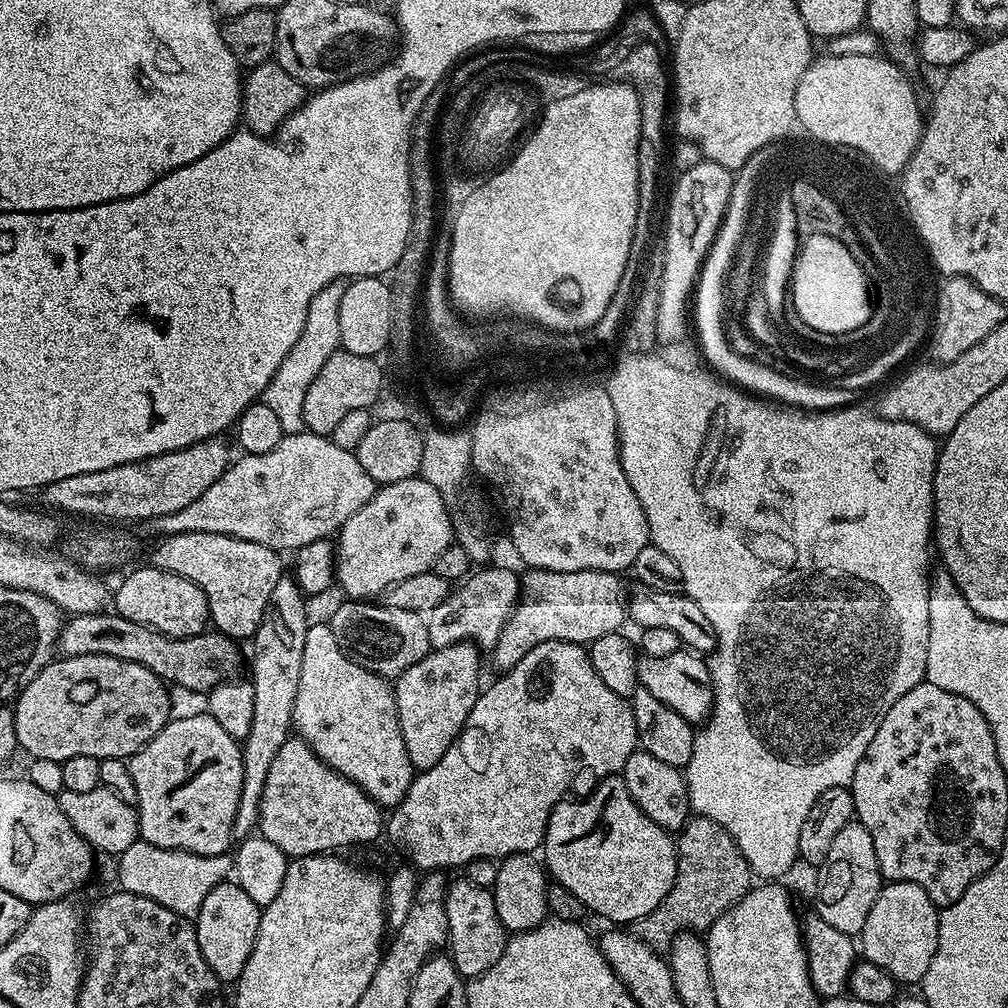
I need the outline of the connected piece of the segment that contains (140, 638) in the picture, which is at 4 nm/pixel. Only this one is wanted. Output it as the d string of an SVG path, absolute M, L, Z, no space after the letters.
M112 610L81 616L69 615L63 621L58 641L61 657L102 654L110 658L122 658L126 662L138 662L138 666L146 666L146 670L169 685L177 684L188 692L201 694L207 694L225 680L241 675L240 652L236 648L239 648L237 641L215 630L205 630L198 636L179 640L173 636L164 636L138 622L130 622L130 618L122 618Z

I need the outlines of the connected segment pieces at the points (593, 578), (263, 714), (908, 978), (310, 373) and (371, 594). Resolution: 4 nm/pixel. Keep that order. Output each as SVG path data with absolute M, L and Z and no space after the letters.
M528 568L520 581L520 602L510 614L498 642L490 650L494 663L505 673L534 646L551 640L574 642L591 646L602 634L621 631L626 624L630 608L626 603L626 588L619 575L598 570L574 570L573 572L551 572L541 568Z
M281 575L278 586L270 593L270 602L266 606L266 614L258 626L254 637L256 645L252 648L252 676L250 683L254 686L254 719L250 725L250 734L242 742L242 798L238 798L238 814L234 814L233 837L244 841L257 831L260 823L260 803L262 789L266 787L266 774L270 774L270 765L274 762L278 750L282 750L282 742L290 738L293 731L292 715L294 714L294 698L298 698L298 678L302 678L302 650L306 650L306 630L310 623L306 597L301 592L291 575Z
M905 880L885 883L874 898L874 906L870 906L870 914L866 914L866 926L862 926L858 937L859 951L863 959L882 966L901 985L919 985L938 950L939 921L937 906L922 886Z
M337 282L326 285L314 294L314 302L310 302L310 310L306 310L306 326L302 326L302 334L298 334L294 350L282 358L282 366L278 366L278 371L274 373L274 378L270 378L264 391L262 403L270 406L286 436L305 431L302 406L306 403L306 390L310 390L310 382L318 378L318 370L326 366L326 358L333 356L340 348L338 302L342 302L343 293L344 284Z
M419 474L406 478L402 482L385 484L377 487L374 498L358 510L340 528L336 550L335 583L345 593L345 597L353 600L367 601L379 597L392 585L402 582L402 578L414 578L414 574L422 574L431 569L434 558L446 550L454 542L454 516L448 513L446 498L430 482L426 482Z

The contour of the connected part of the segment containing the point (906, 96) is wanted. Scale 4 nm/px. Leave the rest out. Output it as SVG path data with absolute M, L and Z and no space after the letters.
M821 55L822 58L813 59L812 65L804 71L802 78L798 82L798 90L796 91L796 119L799 127L804 127L807 135L815 140L818 136L833 139L838 138L838 142L848 144L857 144L863 152L874 154L874 159L883 163L884 170L887 174L900 174L907 169L910 158L914 154L914 150L920 141L920 133L922 131L922 112L920 116L920 104L916 101L916 92L912 89L912 84L908 81L908 76L903 72L899 63L893 62L891 59L883 60L883 55L875 56L829 56Z

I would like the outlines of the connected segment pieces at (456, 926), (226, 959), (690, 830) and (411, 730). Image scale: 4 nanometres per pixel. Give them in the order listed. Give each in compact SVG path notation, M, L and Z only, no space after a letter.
M459 878L447 885L444 893L446 906L446 926L448 927L447 951L450 959L461 976L475 978L486 974L498 958L502 958L502 950L506 943L506 933L498 918L498 910L494 906L491 891L482 886L474 886L466 878Z
M236 882L214 886L202 901L194 918L198 946L202 950L202 958L206 958L210 970L214 970L221 982L234 982L242 974L246 958L250 958L258 938L261 911L262 908Z
M704 817L689 819L677 837L676 872L674 886L650 912L635 921L632 925L633 935L656 952L664 954L672 947L673 941L684 931L704 932L715 922L726 909L732 908L747 894L753 883L754 873L749 864L742 858L733 838L716 822Z
M455 644L431 649L410 670L395 677L394 691L398 706L398 722L402 726L402 742L410 754L413 769L434 766L450 750L460 736L470 710L482 691L480 684L481 649L475 644Z

